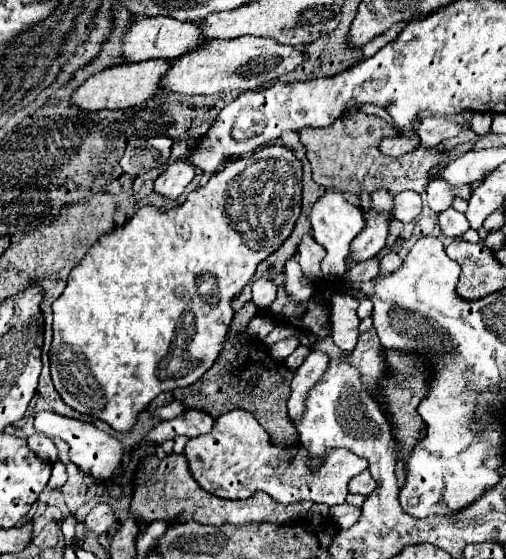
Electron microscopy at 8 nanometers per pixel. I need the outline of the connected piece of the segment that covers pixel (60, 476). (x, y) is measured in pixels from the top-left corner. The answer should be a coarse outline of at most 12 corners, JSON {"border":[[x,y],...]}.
{"border":[[64,463],[52,464],[50,488],[61,488],[67,481]]}

